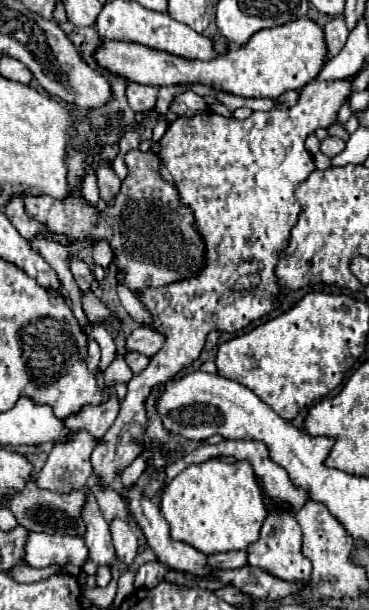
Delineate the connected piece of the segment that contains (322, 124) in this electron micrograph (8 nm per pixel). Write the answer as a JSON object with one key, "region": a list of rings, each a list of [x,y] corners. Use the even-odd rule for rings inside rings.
{"region":[[[314,80],[302,88],[298,104],[286,110],[274,108],[268,112],[252,112],[252,116],[246,120],[224,118],[216,112],[204,112],[194,118],[176,118],[166,128],[166,134],[160,138],[160,156],[164,162],[160,172],[164,180],[172,182],[178,188],[182,202],[190,206],[194,212],[196,218],[194,226],[206,242],[206,268],[192,280],[182,280],[162,288],[146,288],[138,294],[138,298],[152,312],[154,322],[150,324],[150,328],[164,334],[166,342],[162,350],[152,356],[146,370],[142,370],[128,382],[128,394],[120,404],[120,414],[116,422],[106,432],[104,436],[106,440],[100,442],[90,456],[94,474],[102,488],[114,484],[114,480],[122,474],[122,470],[130,466],[142,450],[140,442],[144,438],[144,428],[148,420],[144,412],[144,402],[150,390],[154,386],[166,384],[182,368],[190,366],[200,356],[208,332],[212,330],[240,332],[250,322],[278,308],[280,288],[274,274],[274,266],[280,260],[280,254],[288,244],[290,230],[300,214],[300,204],[294,196],[294,188],[300,182],[304,182],[314,170],[314,160],[312,154],[304,150],[304,140],[316,128],[328,128],[332,122],[336,122],[338,110],[346,98],[350,98],[348,80],[334,80],[334,82]],[[258,262],[264,264],[260,272],[258,272]]]}

